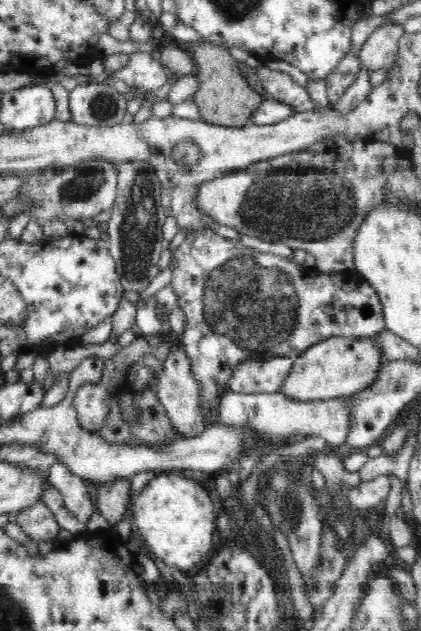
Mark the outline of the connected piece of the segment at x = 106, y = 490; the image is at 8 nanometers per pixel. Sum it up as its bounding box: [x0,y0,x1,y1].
[95,479,131,524]

